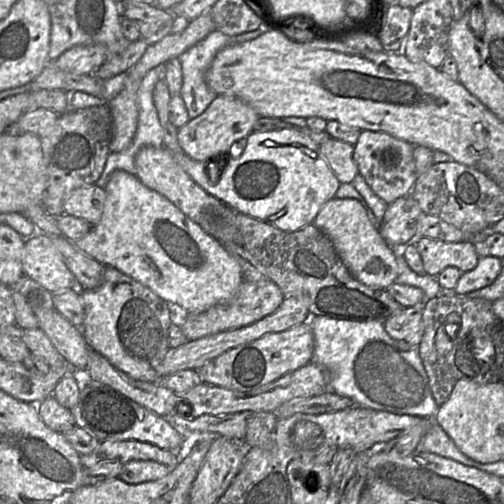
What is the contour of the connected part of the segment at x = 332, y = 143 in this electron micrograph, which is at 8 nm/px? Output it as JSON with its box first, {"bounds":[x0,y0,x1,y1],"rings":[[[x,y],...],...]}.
{"bounds":[319,137,359,183],"rings":[[[333,137],[319,145],[320,152],[340,183],[351,183],[359,173],[354,160],[353,146]]]}

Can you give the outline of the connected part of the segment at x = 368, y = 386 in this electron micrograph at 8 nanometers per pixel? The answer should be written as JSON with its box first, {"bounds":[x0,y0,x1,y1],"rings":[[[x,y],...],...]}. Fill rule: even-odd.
{"bounds":[308,316,440,418],"rings":[[[311,316],[308,320],[314,335],[314,362],[330,372],[330,389],[348,398],[358,406],[400,415],[435,418],[440,406],[435,402],[429,379],[417,348],[401,350],[397,341],[389,336],[383,323],[375,320],[356,321]]]}

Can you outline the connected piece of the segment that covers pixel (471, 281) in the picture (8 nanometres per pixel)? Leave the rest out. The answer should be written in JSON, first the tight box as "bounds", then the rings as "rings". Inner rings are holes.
{"bounds":[454,255,503,295],"rings":[[[491,255],[480,256],[476,267],[461,274],[454,293],[466,295],[491,285],[499,276],[503,260]]]}

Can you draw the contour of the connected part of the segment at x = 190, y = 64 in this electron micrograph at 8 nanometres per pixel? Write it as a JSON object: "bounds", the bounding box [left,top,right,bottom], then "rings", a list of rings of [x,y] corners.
{"bounds":[178,30,234,119],"rings":[[[215,30],[178,57],[183,75],[179,94],[184,100],[190,119],[201,115],[217,97],[206,83],[206,72],[216,54],[234,43],[234,37]]]}

